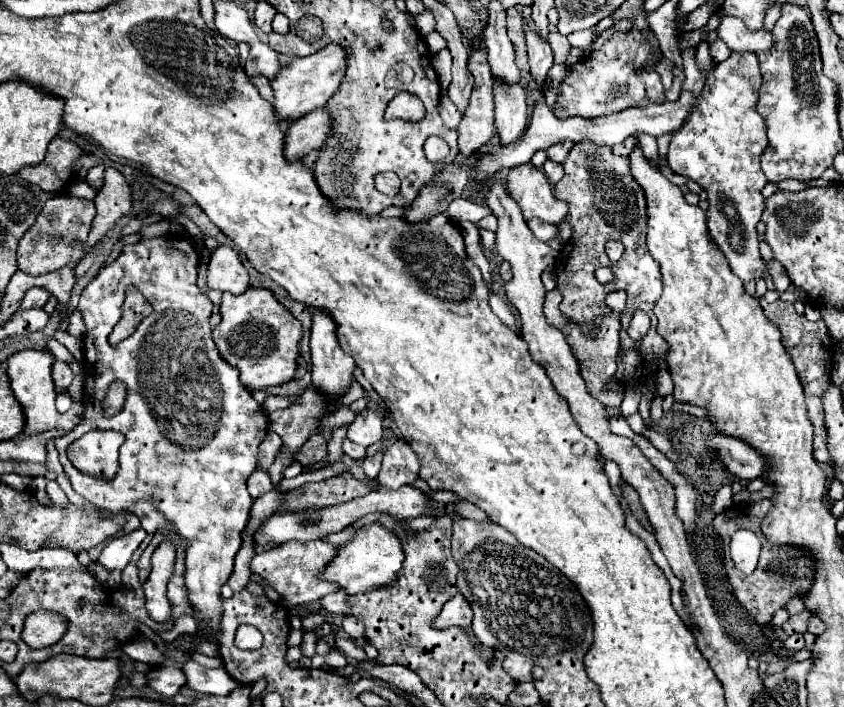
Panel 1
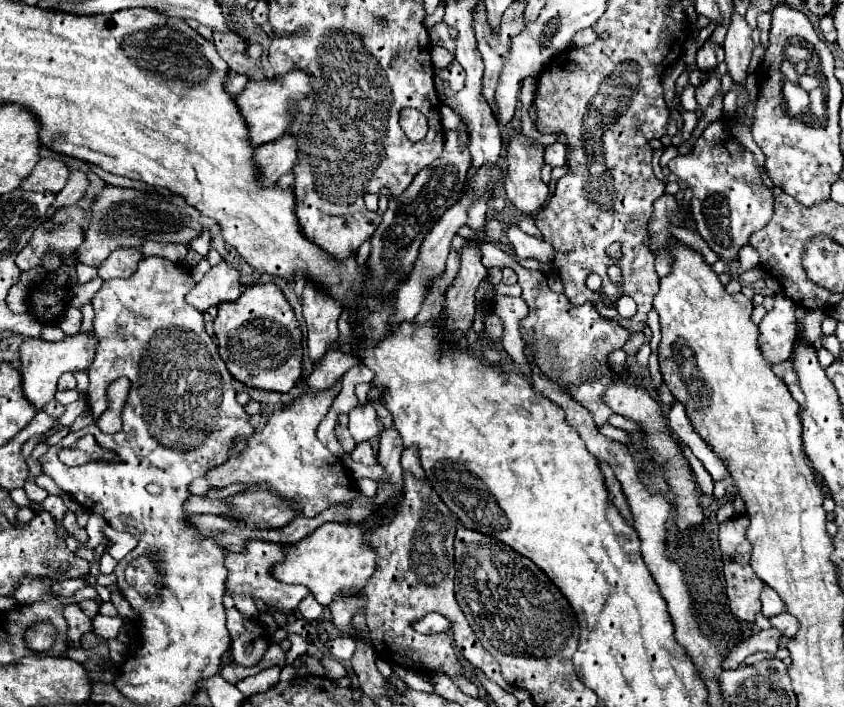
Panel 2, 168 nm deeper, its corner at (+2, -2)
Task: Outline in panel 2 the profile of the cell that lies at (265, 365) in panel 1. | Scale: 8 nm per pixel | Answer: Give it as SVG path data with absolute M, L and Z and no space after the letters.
M274 283L268 285L248 285L244 287L242 295L234 303L220 303L218 317L214 319L214 333L218 339L218 353L224 359L230 375L252 389L264 391L290 391L302 375L302 331L294 317L292 307L288 305L286 297L282 295L280 287Z

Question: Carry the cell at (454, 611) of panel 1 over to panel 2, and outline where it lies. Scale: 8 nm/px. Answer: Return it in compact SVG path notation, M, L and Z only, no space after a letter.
M428 613L420 619L416 619L412 623L412 627L418 631L418 633L424 633L424 635L432 635L432 633L440 633L440 631L448 631L450 629L450 621L446 617L440 617L438 613Z

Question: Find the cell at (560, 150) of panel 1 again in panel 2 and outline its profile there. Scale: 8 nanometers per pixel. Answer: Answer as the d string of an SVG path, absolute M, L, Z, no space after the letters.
M556 141L554 145L546 147L546 153L544 153L544 163L550 165L550 167L560 167L566 163L566 145Z

